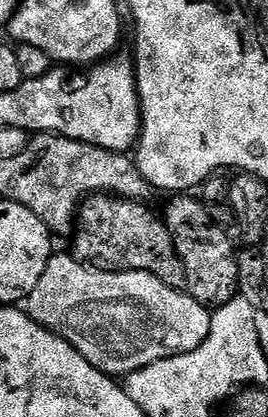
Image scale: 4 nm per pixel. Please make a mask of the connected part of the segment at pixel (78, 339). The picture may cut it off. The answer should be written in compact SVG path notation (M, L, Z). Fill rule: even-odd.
M52 253L37 288L30 295L32 299L39 298L39 302L33 303L29 310L36 322L69 343L104 375L126 376L172 354L193 352L209 336L212 311L182 289L174 290L172 283L158 274L149 270L98 270L67 254Z

